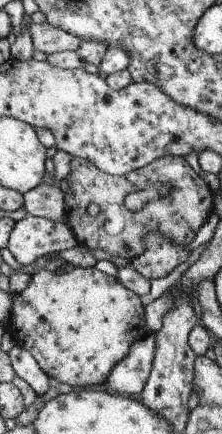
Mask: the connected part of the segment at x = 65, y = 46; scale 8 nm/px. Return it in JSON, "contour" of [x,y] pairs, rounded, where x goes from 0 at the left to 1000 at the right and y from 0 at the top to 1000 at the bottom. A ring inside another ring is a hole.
{"contour":[[[212,51],[198,55],[135,53],[126,71],[153,113],[180,122],[207,122],[207,127],[284,118],[342,118],[356,97],[374,92],[261,65],[239,65]]]}

